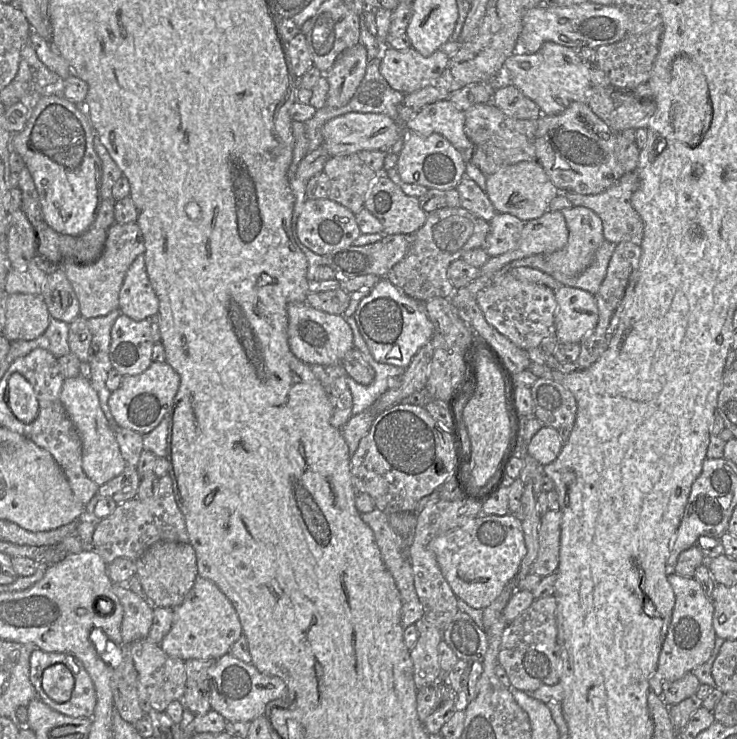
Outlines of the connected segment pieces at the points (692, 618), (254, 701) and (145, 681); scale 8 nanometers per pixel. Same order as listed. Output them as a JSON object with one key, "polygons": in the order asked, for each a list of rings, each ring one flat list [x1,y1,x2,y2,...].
{"polygons":[[[676,573,668,575,667,579,675,595,675,604,656,670,649,679,650,690,659,697,662,697,666,685,681,679,710,658,716,639,713,628,714,605,699,582,694,577,683,577]],[[231,653,216,660,209,669,208,679,211,688,211,708,221,714,227,722,252,722,265,715,269,702,288,696,288,687,281,678,265,675,252,663,244,663]],[[148,639,131,643,129,653,137,671,139,702,145,716,154,711,166,712,173,701,182,701,187,690,186,661,168,655,161,645]]]}

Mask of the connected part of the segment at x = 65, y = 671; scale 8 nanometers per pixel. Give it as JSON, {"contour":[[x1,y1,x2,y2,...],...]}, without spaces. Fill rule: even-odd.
{"contour":[[55,664,45,669,42,687,53,701,67,702,73,693,75,678,71,670,63,664]]}

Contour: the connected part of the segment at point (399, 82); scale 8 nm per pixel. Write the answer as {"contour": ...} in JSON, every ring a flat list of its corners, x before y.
{"contour":[[413,47,405,50,388,48,381,56,380,72,388,84,403,94,412,93,438,78,446,68,450,56,441,49,430,56,423,56]]}

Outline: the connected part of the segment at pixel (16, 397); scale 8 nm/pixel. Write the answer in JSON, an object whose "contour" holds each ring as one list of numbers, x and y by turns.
{"contour":[[13,373,8,380,9,408,23,423,33,422,39,413,38,400,31,384,20,373]]}

